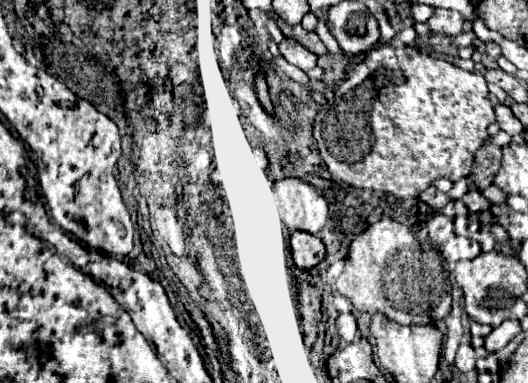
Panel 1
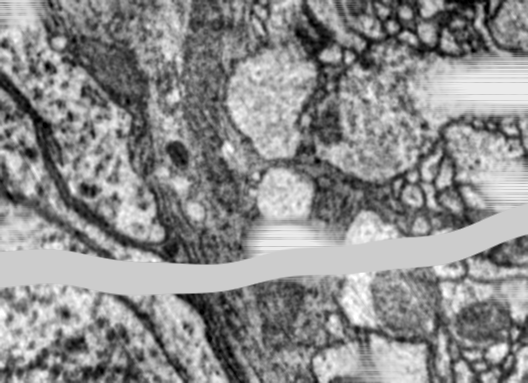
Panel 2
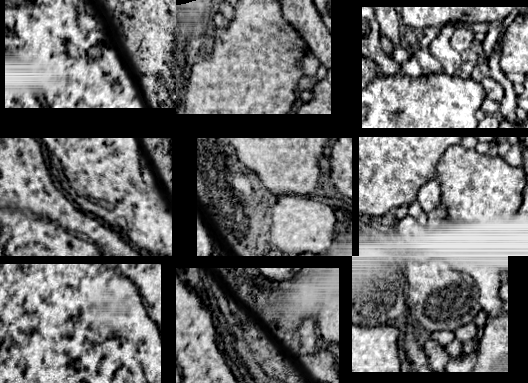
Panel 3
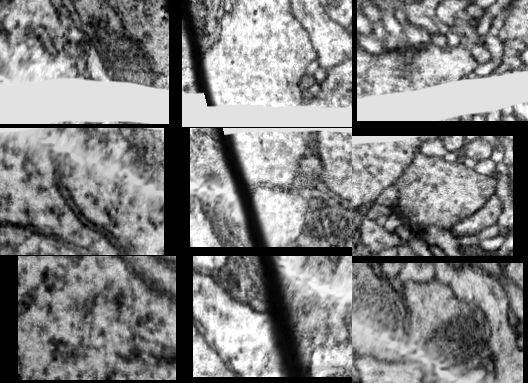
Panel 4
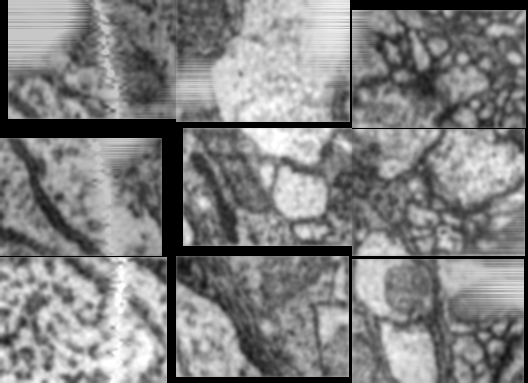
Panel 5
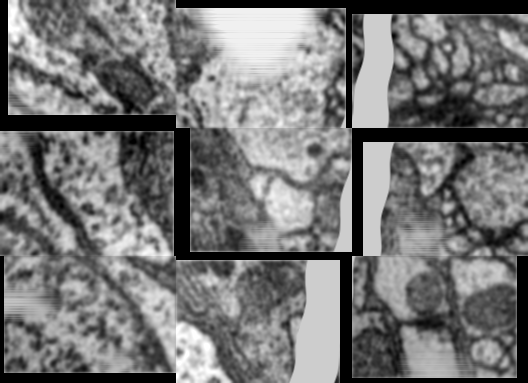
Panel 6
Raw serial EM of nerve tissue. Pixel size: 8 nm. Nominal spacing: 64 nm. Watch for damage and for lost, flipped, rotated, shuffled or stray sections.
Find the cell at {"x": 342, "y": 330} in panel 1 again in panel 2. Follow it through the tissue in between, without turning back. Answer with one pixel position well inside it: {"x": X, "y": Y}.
{"x": 334, "y": 327}

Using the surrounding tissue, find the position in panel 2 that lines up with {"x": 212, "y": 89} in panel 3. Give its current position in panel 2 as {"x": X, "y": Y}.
{"x": 245, "y": 81}

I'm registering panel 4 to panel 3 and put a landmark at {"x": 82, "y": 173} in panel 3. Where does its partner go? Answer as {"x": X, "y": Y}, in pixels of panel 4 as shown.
{"x": 90, "y": 181}

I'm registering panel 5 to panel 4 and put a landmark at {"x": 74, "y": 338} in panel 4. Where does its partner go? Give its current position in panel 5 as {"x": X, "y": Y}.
{"x": 23, "y": 334}

